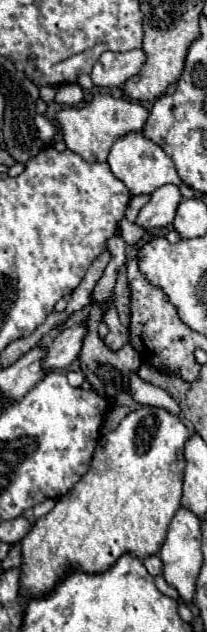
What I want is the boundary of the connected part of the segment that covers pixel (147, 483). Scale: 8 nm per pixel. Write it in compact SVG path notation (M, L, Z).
M141 407L131 411L117 429L101 435L91 469L85 477L57 501L51 513L35 521L33 531L21 543L23 563L21 569L21 585L19 585L19 607L21 613L27 607L27 601L33 597L45 597L55 591L55 587L73 571L83 573L105 573L115 561L131 553L137 559L145 559L149 555L157 555L165 537L169 523L175 511L181 507L183 495L183 471L179 469L179 459L183 457L183 443L189 437L187 425L157 407Z

